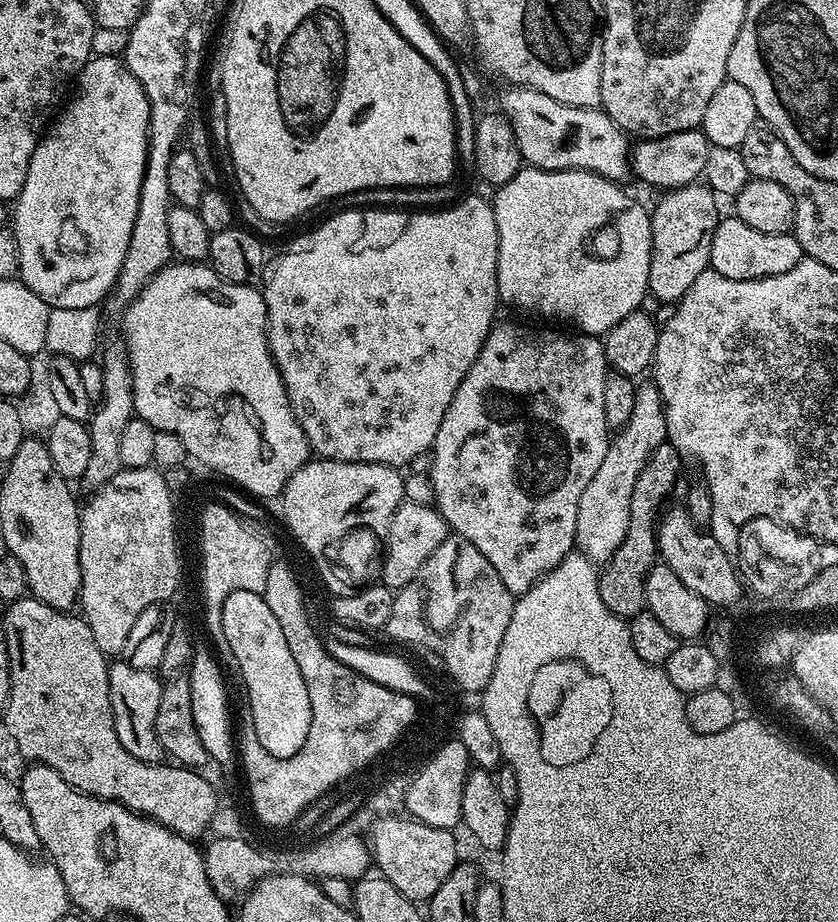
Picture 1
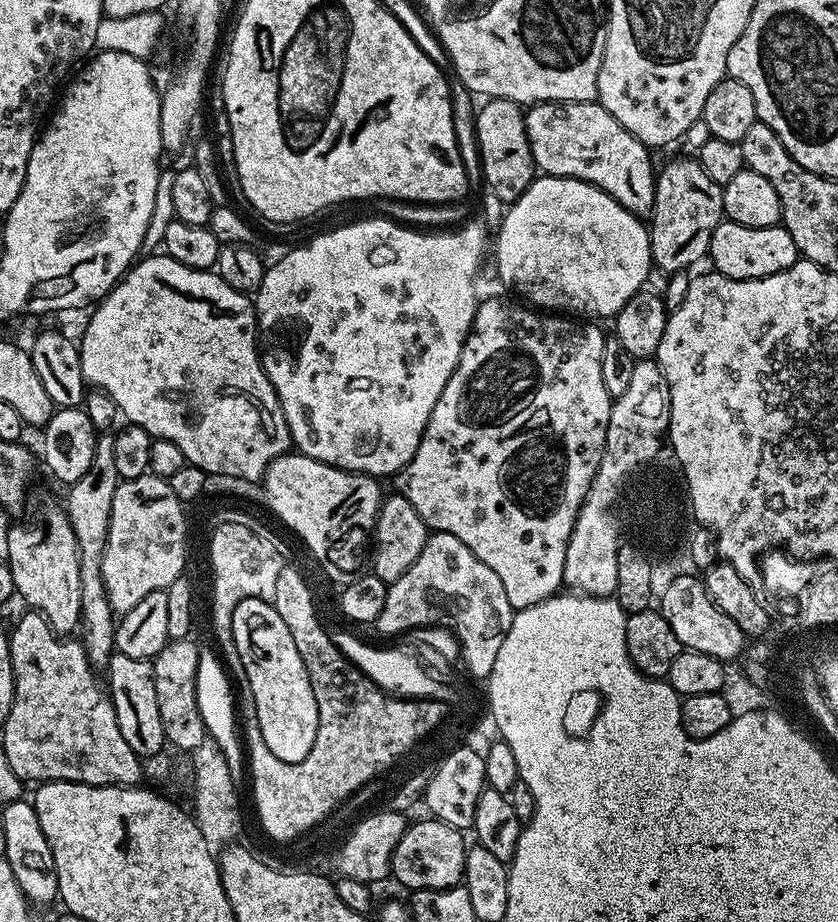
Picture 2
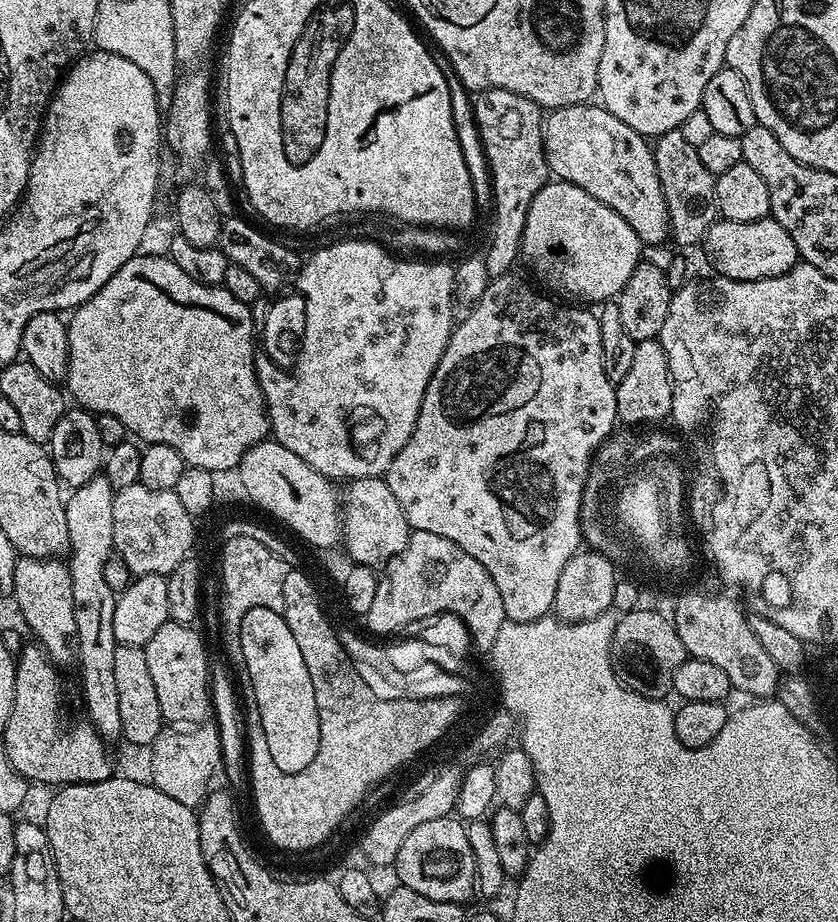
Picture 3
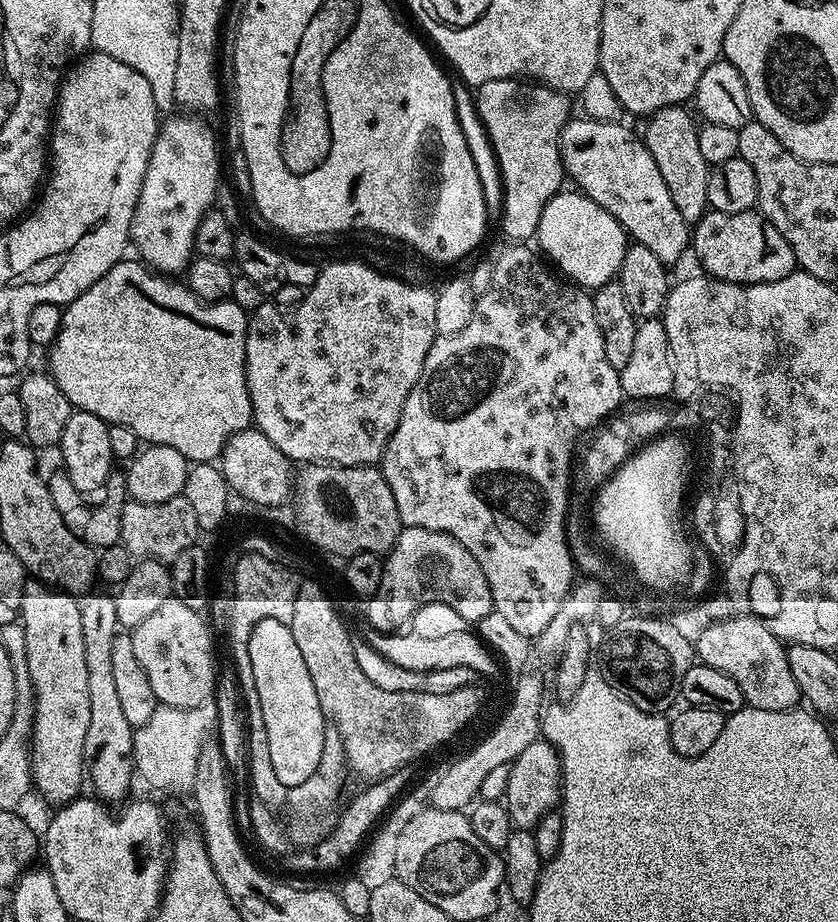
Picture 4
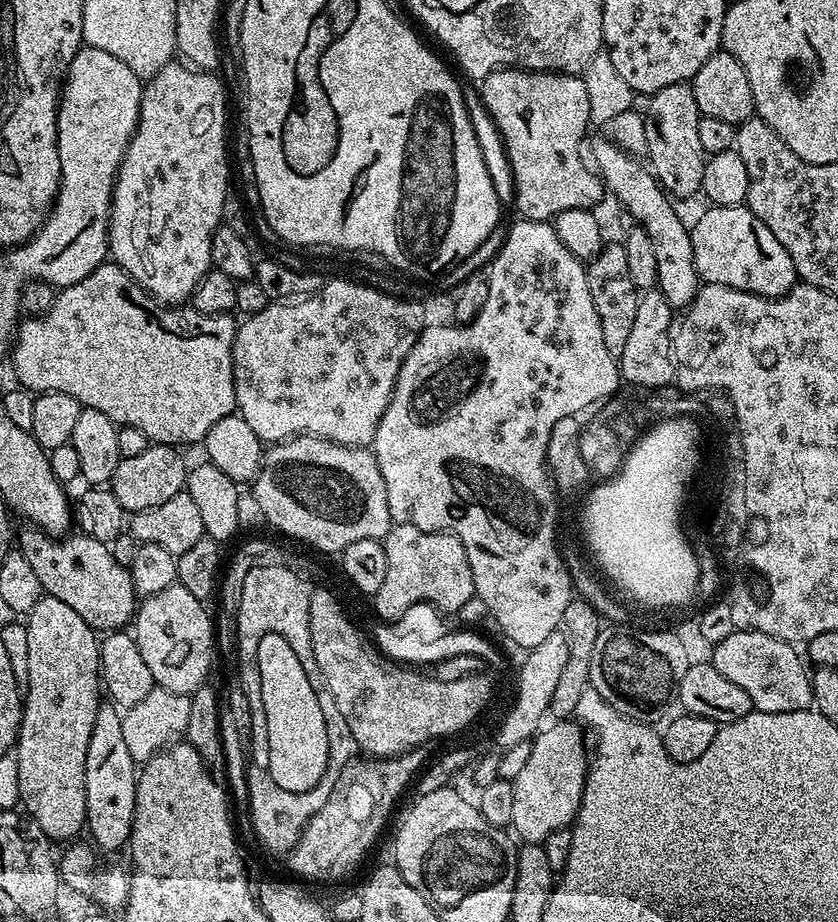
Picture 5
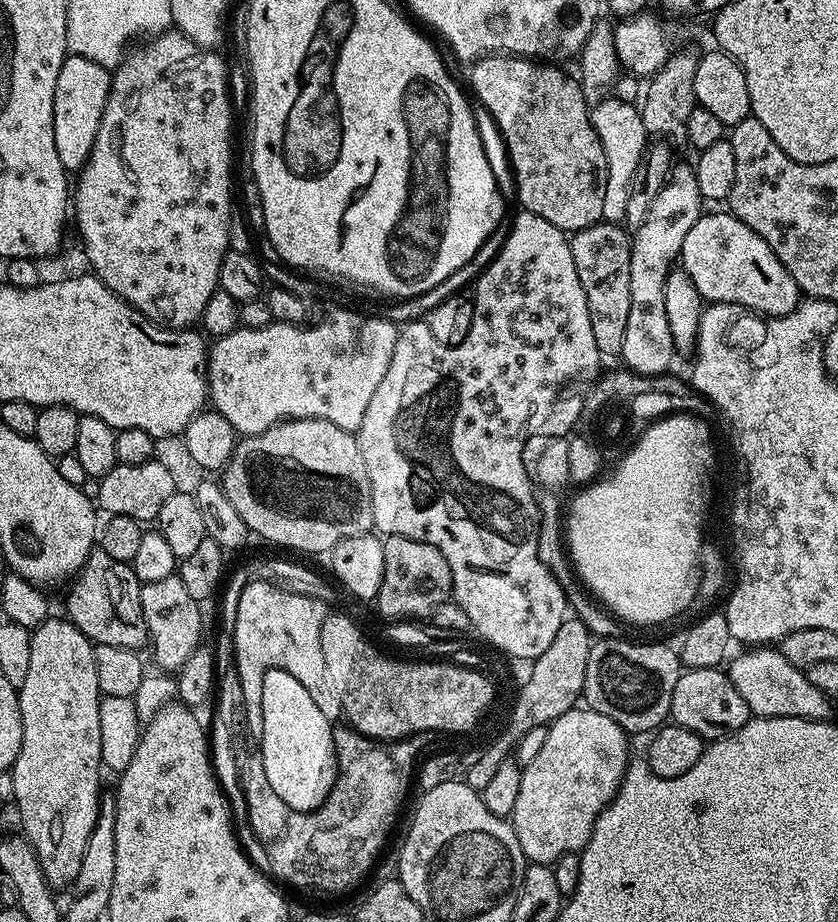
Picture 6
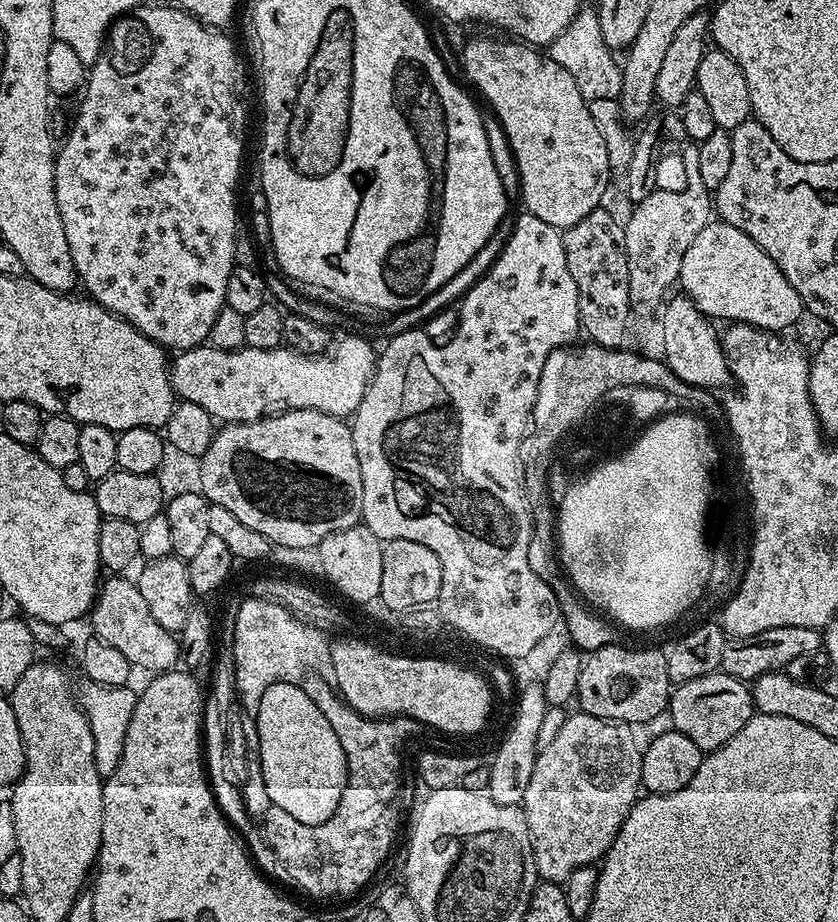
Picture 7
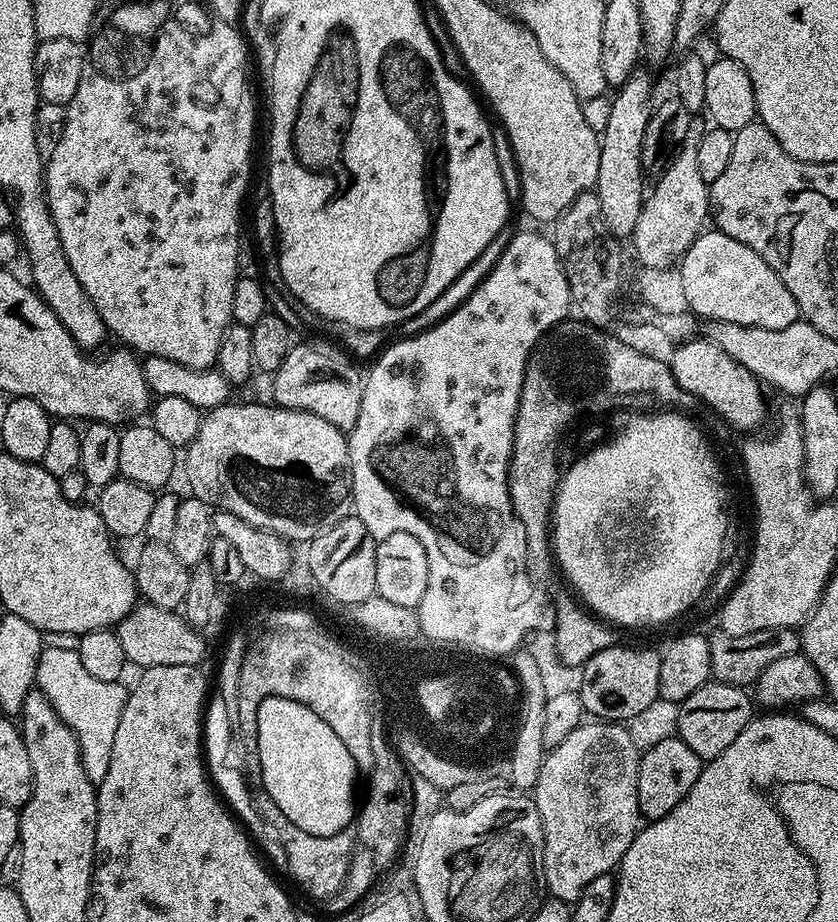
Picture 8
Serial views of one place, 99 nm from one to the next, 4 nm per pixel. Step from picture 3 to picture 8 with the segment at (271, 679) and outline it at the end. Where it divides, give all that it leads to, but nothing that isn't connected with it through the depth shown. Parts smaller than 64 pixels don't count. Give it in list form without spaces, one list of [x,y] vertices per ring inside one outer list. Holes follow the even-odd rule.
[[[265,696],[260,705],[257,707],[257,738],[258,753],[261,754],[262,774],[259,783],[264,786],[263,795],[269,796],[274,800],[275,805],[282,810],[286,817],[290,818],[296,826],[301,830],[306,830],[306,834],[314,834],[315,836],[333,836],[339,832],[345,831],[353,823],[354,817],[358,812],[358,796],[356,800],[356,775],[358,769],[356,766],[356,758],[350,754],[350,750],[346,750],[343,736],[334,734],[334,730],[330,730],[330,726],[326,726],[326,722],[322,722],[322,718],[318,718],[318,714],[314,714],[314,710],[310,710],[306,706],[302,706],[302,702],[294,702],[290,698],[282,698],[281,696]]]

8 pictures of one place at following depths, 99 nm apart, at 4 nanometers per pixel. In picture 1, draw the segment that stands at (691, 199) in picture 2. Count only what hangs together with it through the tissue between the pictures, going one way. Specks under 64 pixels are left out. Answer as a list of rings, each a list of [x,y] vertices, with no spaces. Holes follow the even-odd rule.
[[[697,182],[681,188],[670,188],[651,209],[652,257],[648,290],[651,299],[661,300],[669,306],[675,305],[694,286],[694,278],[709,271],[710,242],[714,230],[720,224],[722,211],[716,203],[718,197],[707,184]]]

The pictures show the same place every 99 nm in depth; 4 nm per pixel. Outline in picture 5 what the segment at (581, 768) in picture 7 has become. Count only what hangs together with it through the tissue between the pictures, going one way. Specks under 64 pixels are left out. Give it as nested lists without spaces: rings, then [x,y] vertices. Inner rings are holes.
[[[557,719],[549,728],[541,727],[532,740],[526,767],[518,774],[518,778],[512,780],[514,814],[510,828],[513,833],[516,831],[521,836],[519,839],[523,843],[543,844],[552,834],[567,829],[575,821],[584,793],[584,777],[588,775],[590,763],[590,748],[584,745],[583,731],[585,729],[571,719]]]

